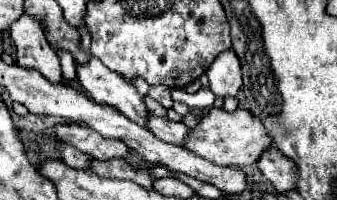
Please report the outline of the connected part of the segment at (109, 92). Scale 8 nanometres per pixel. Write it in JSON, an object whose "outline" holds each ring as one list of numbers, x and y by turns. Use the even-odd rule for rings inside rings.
{"outline":[[89,56,87,62,75,62,75,66,77,78,87,96,91,96,99,104,111,104,127,118,143,124,147,106,143,104,143,98,135,90,135,86,129,84,119,72,111,72,95,56]]}

